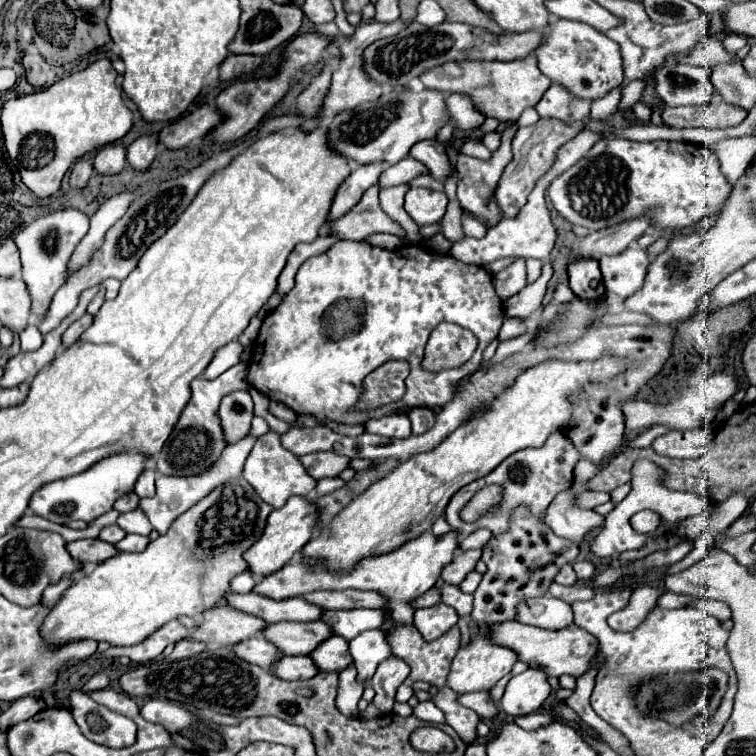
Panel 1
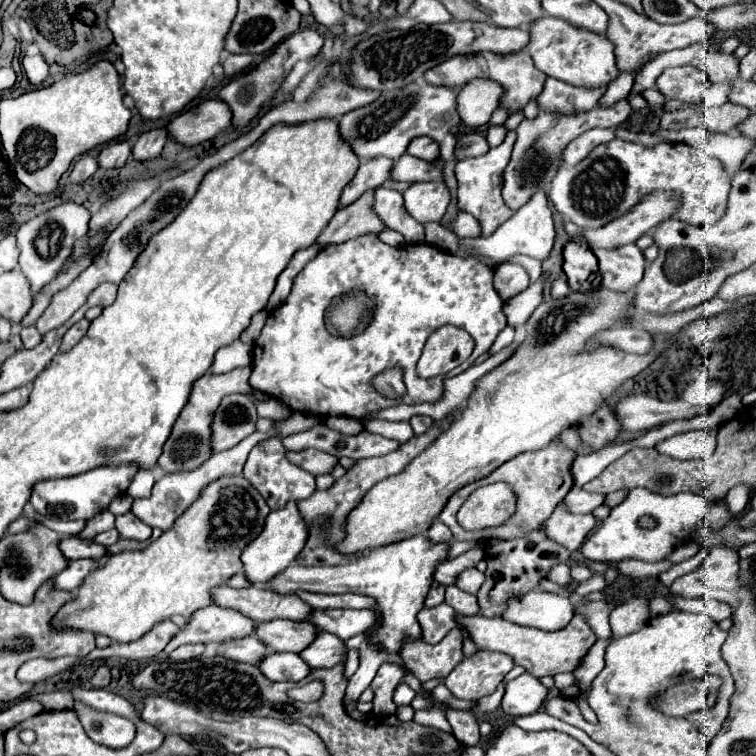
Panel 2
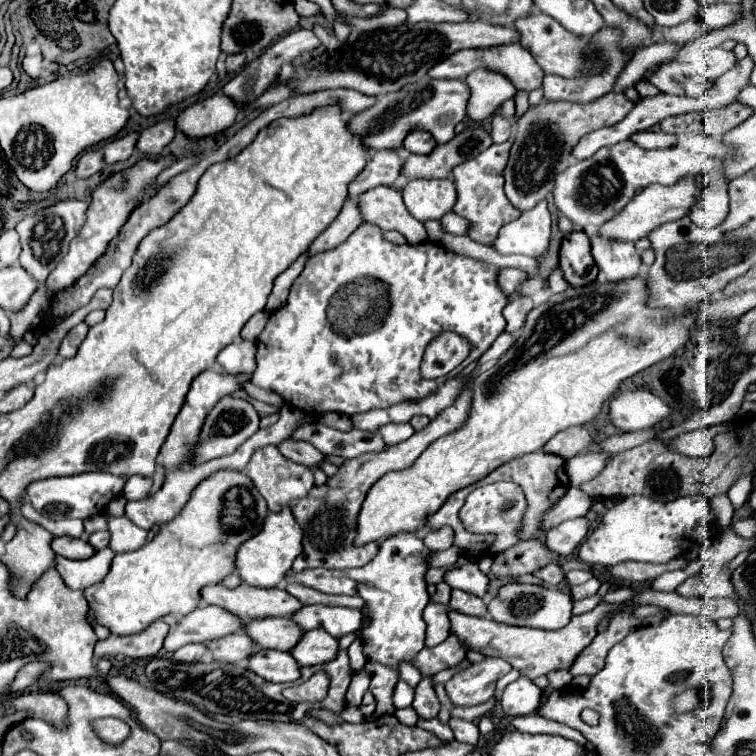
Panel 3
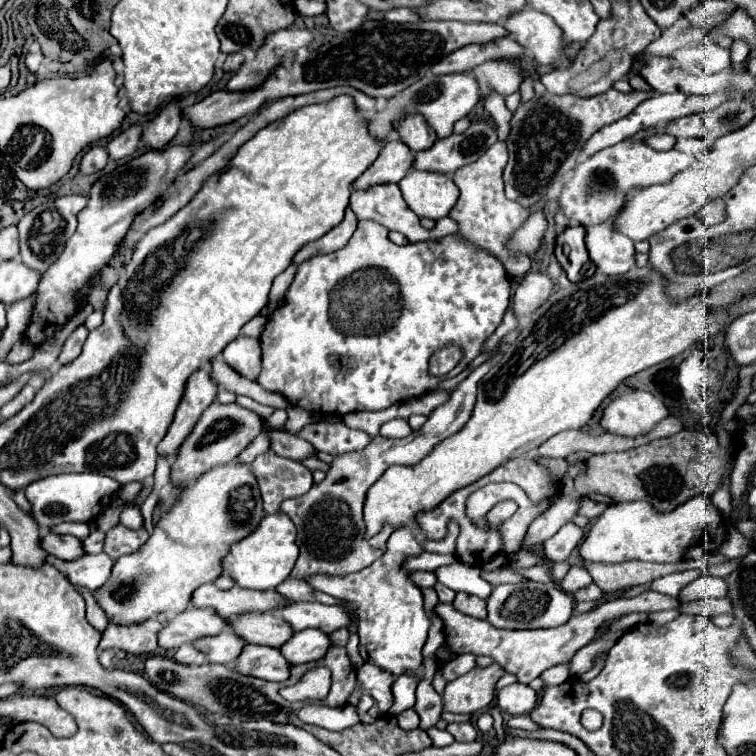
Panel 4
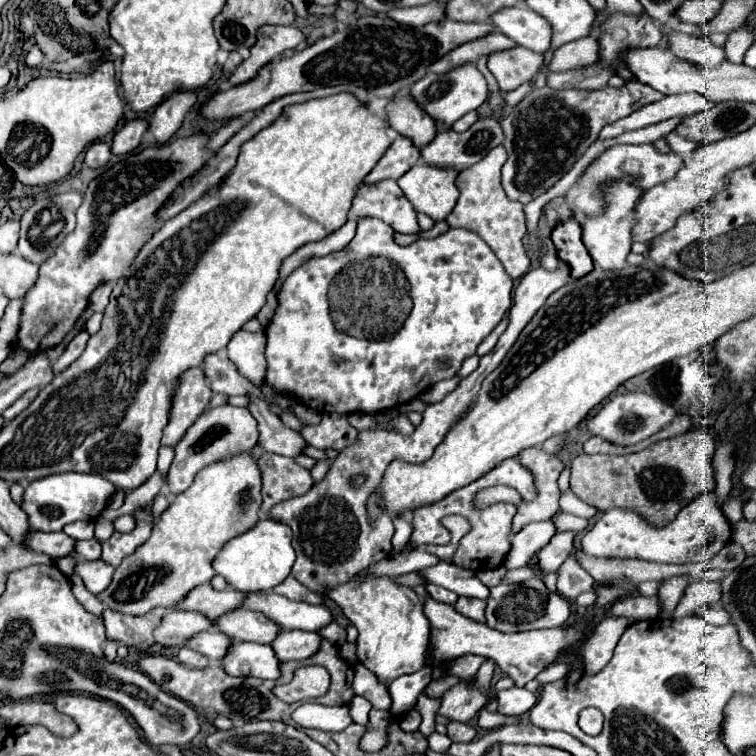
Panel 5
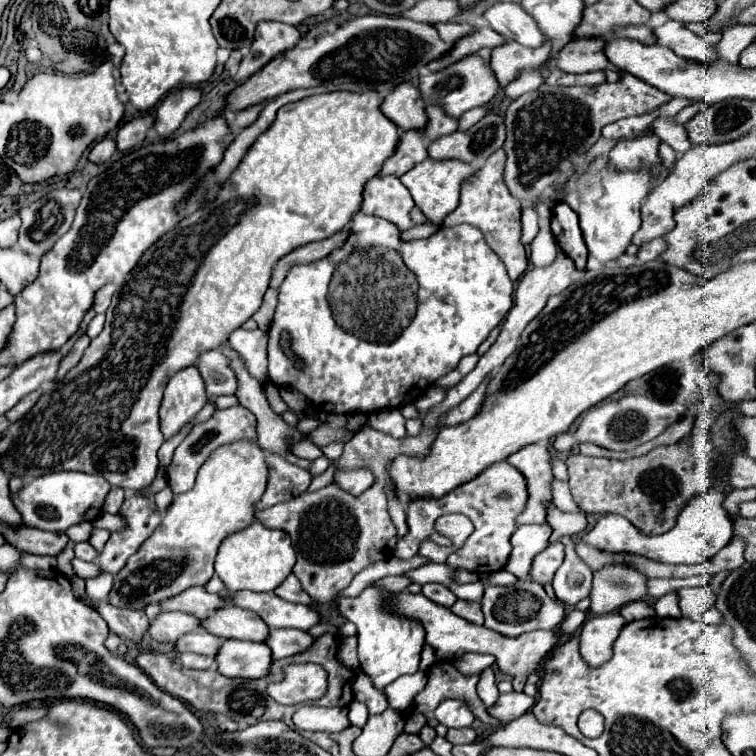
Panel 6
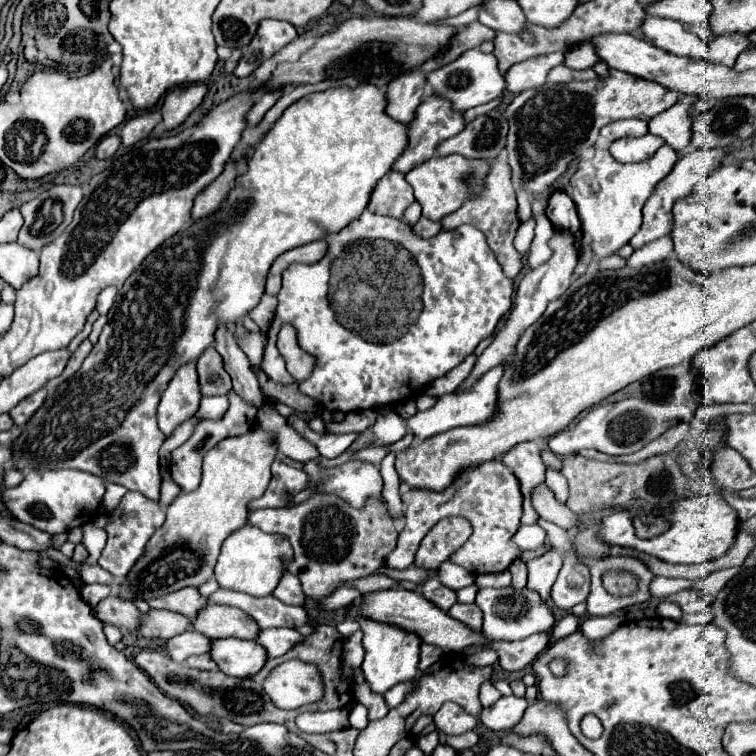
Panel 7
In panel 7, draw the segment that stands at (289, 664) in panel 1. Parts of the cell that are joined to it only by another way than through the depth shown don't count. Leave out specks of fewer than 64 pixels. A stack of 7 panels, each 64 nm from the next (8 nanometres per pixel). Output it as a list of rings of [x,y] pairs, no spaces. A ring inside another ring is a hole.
[[[236,638],[212,640],[212,652],[208,654],[224,674],[236,678],[248,678],[258,674],[266,662],[266,652],[262,646],[250,640]]]

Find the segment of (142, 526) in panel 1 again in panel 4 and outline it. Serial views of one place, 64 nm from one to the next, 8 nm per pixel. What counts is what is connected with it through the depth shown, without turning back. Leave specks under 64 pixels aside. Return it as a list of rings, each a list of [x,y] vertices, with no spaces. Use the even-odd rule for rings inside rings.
[[[116,524],[116,526],[106,534],[106,540],[104,540],[104,552],[106,552],[112,560],[118,560],[118,558],[124,556],[124,554],[136,552],[146,540],[148,540],[146,528],[140,528],[140,530],[128,530],[128,528]]]

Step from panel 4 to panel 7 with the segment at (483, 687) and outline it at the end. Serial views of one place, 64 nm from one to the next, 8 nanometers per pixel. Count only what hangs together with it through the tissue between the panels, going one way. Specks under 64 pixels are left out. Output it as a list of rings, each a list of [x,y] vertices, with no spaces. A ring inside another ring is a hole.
[[[446,702],[436,714],[434,714],[434,724],[436,730],[446,734],[446,736],[456,736],[456,734],[464,734],[476,728],[478,720],[470,714],[466,714],[458,704],[454,702]]]

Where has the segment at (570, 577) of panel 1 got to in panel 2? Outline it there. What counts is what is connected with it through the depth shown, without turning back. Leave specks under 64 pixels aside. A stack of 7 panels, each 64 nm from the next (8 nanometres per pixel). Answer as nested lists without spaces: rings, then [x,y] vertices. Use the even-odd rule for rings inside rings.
[[[556,564],[554,568],[550,568],[546,578],[560,584],[560,586],[564,586],[564,584],[570,582],[570,566],[568,564]]]

